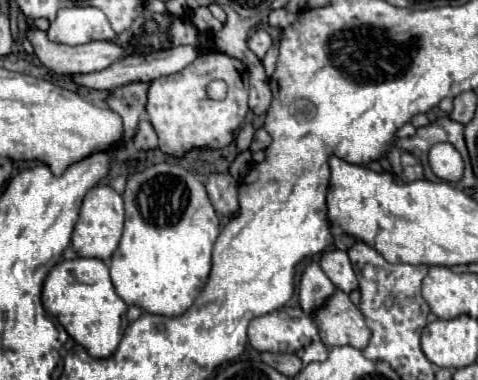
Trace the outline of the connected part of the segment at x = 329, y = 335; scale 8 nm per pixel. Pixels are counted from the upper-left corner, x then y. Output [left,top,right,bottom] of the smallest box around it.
[313,290,371,350]

